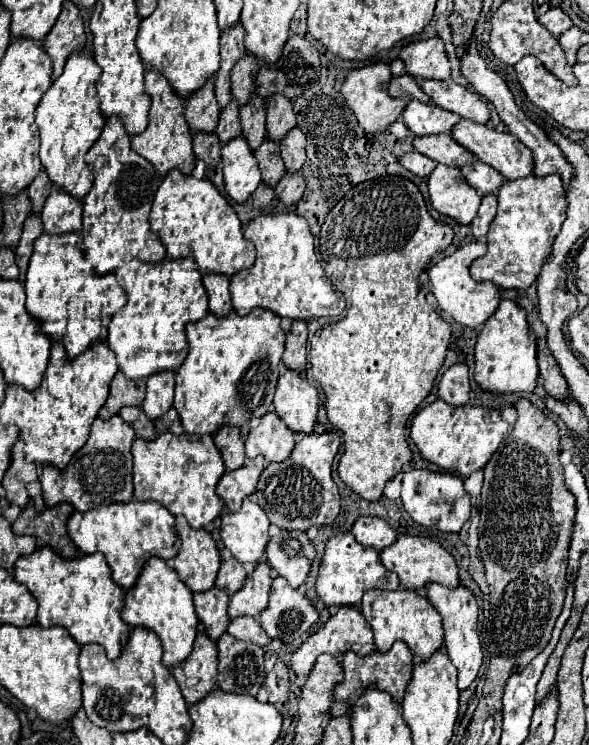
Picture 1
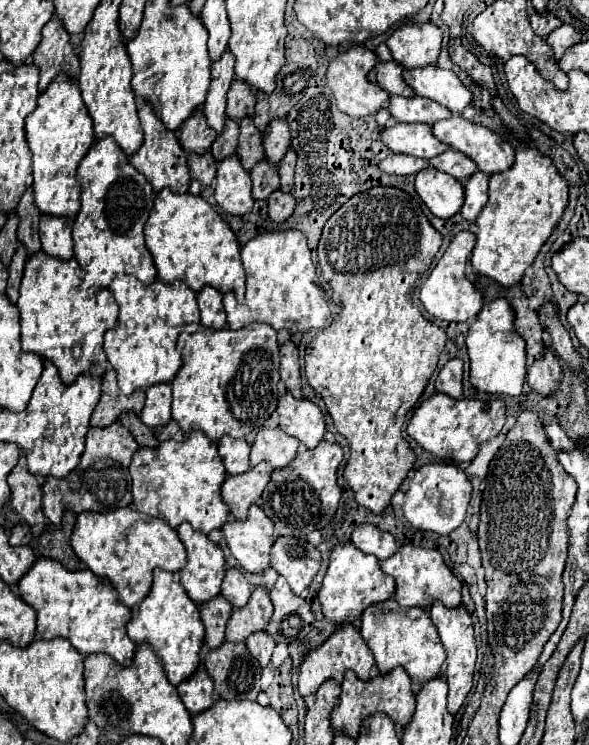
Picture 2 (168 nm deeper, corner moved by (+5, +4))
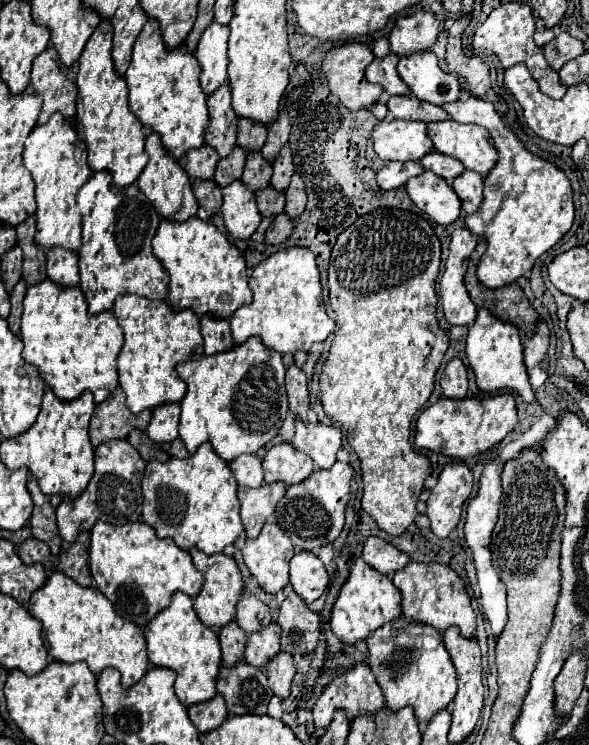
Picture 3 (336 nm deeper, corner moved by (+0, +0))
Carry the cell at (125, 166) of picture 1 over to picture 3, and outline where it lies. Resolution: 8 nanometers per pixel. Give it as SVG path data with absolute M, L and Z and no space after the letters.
M95 172L87 184L77 192L77 206L81 212L81 226L83 226L83 248L79 252L79 270L81 270L81 284L83 296L89 304L91 314L101 314L105 310L113 310L113 302L121 294L137 294L147 300L165 300L167 298L167 284L169 276L163 264L151 252L151 240L157 232L161 222L159 214L155 212L153 204L143 196L137 186L115 188L111 186L109 172Z

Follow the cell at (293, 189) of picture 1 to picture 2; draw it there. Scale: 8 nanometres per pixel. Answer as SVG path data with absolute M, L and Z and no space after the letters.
M276 190L268 198L268 216L274 222L282 222L294 212L294 206L296 206L296 198L292 192Z

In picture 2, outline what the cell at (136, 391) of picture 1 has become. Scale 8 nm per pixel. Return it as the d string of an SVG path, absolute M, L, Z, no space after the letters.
M112 366L106 368L104 372L104 382L102 382L102 396L92 412L90 418L90 426L108 426L114 420L118 420L118 416L122 414L122 410L134 410L136 414L142 410L144 406L144 390L136 390L130 396L126 396L116 382L116 372L112 370Z

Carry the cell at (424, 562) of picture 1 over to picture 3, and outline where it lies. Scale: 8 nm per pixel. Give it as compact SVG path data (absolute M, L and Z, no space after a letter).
M409 562L407 568L395 572L393 584L403 596L403 616L427 626L433 626L439 632L445 632L451 626L457 626L465 638L475 636L475 612L471 608L469 594L465 592L465 582L455 570L443 564L421 564Z

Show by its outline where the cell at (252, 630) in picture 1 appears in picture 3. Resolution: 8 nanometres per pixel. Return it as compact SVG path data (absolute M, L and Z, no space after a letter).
M279 652L271 660L271 664L267 664L267 678L269 678L271 690L281 700L285 700L291 694L293 676L295 676L295 664L293 664L293 656L287 652Z

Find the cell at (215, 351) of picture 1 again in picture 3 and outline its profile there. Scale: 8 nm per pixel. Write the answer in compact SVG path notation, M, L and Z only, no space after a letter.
M259 338L247 340L245 344L215 356L201 356L197 362L181 362L177 374L187 384L187 394L181 400L181 424L179 438L183 440L189 454L195 454L203 442L211 442L215 452L231 462L241 454L257 454L273 436L279 434L287 414L287 392L285 392L285 366L281 354L265 348Z

